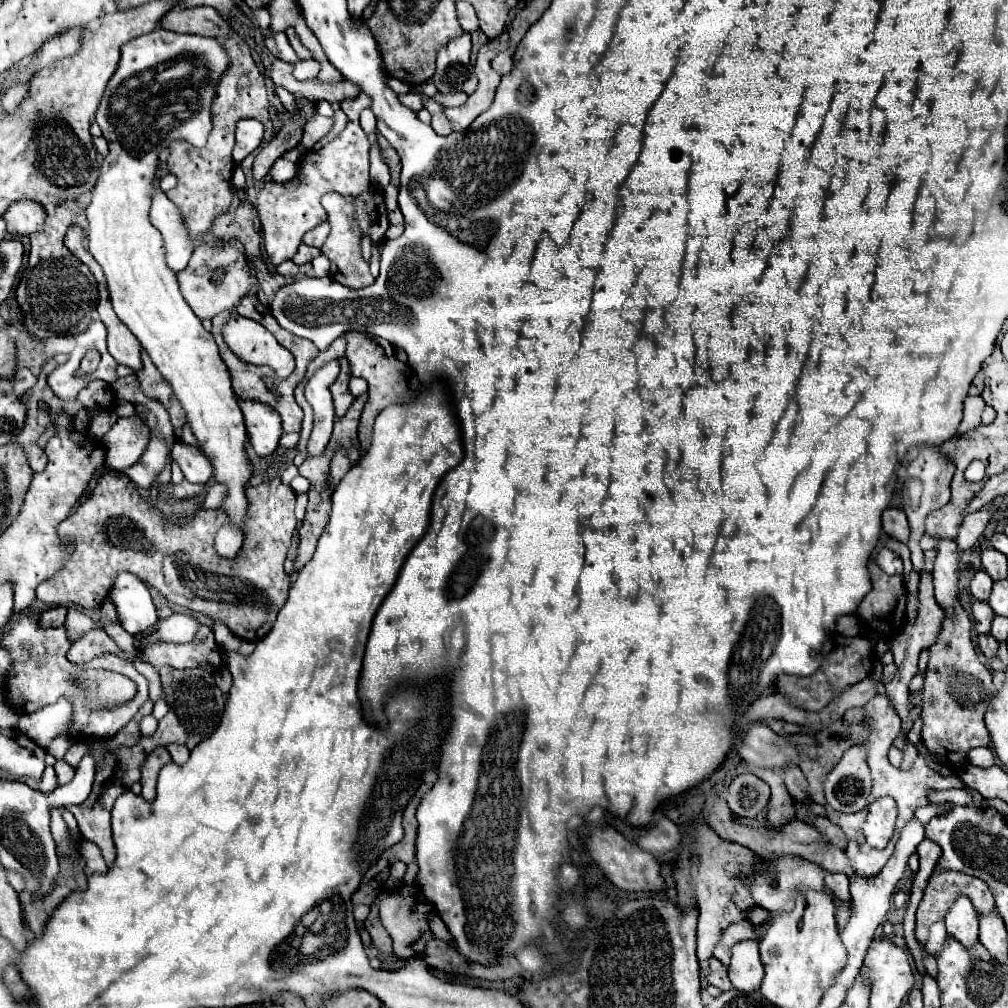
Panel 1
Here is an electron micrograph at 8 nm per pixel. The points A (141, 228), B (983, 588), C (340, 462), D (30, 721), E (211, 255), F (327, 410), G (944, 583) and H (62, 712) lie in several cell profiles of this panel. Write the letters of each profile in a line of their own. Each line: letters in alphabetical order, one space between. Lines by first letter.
A
B
C
D H
E
F
G

